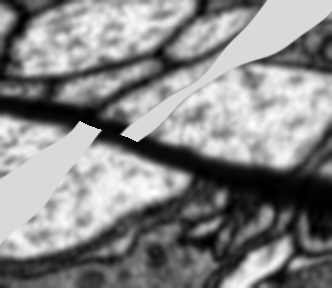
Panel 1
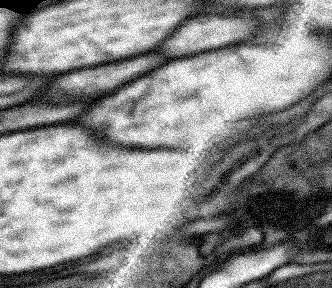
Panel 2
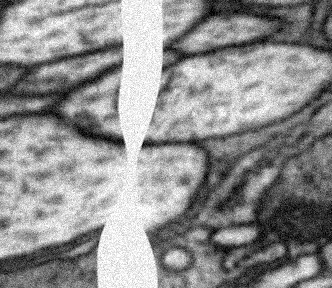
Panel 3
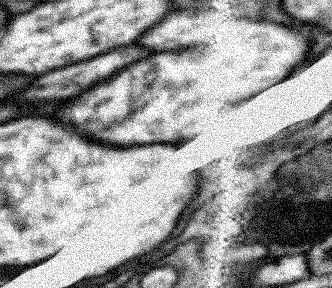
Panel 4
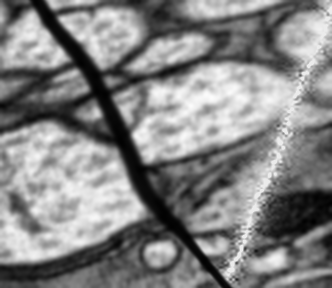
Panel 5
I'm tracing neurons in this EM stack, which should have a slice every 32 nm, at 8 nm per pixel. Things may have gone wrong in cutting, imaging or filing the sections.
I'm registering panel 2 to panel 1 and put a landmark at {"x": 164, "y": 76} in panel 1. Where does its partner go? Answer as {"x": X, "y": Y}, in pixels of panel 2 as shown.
{"x": 169, "y": 66}

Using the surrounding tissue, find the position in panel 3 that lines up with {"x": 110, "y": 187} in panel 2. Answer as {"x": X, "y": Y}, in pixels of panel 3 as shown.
{"x": 110, "y": 178}

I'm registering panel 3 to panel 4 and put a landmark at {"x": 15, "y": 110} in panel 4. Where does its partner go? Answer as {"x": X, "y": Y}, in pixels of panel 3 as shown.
{"x": 0, "y": 108}

